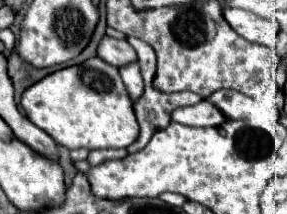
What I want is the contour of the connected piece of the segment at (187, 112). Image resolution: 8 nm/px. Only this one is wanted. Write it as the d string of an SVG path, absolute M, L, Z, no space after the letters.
M199 101L193 107L175 109L175 113L171 113L171 119L187 127L217 127L225 121L225 117L207 101Z

